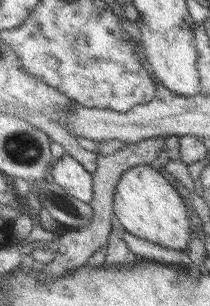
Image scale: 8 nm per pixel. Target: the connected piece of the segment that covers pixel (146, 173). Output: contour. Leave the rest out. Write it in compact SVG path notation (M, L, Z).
M142 164L120 174L114 186L111 209L117 223L129 235L165 249L186 252L192 229L181 198L182 192L177 191L158 170Z

